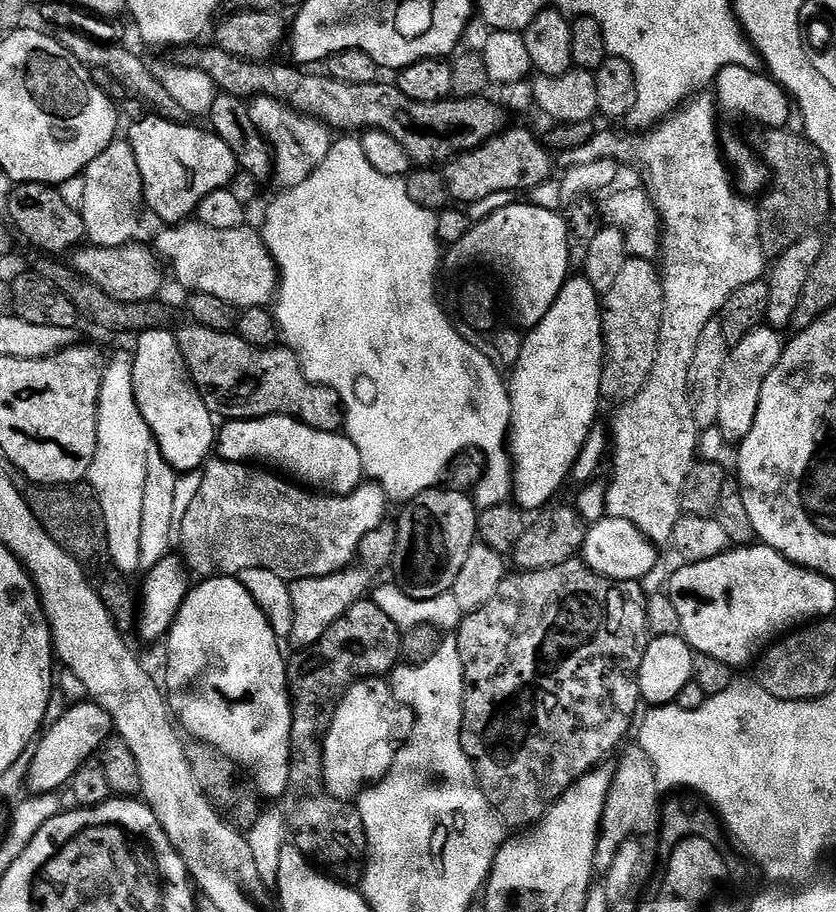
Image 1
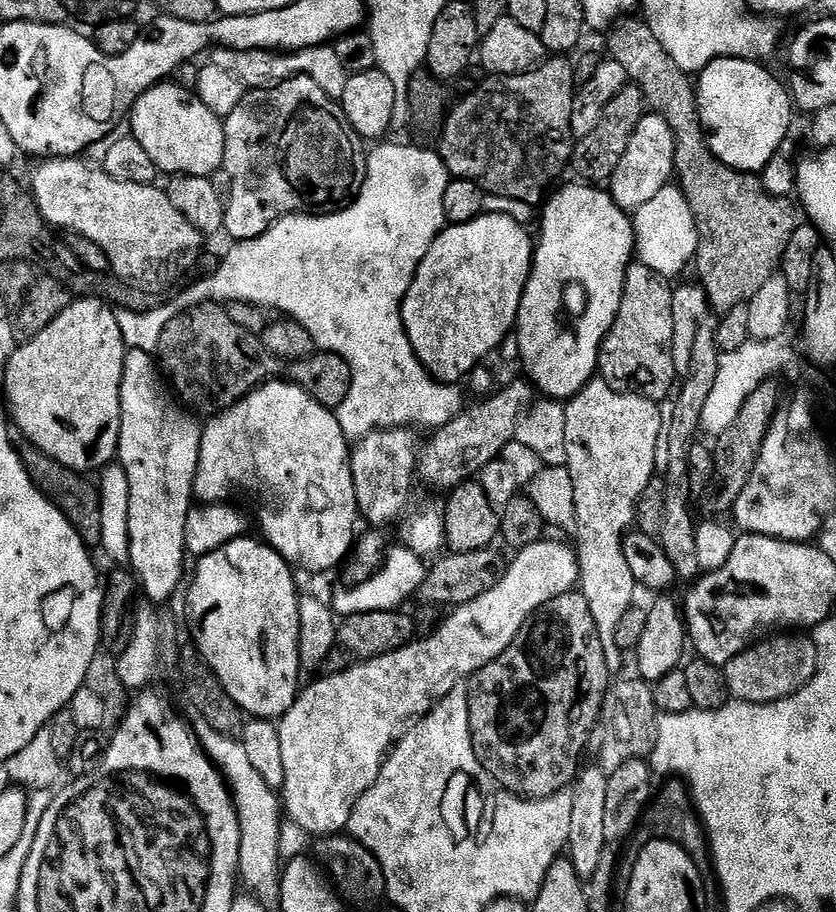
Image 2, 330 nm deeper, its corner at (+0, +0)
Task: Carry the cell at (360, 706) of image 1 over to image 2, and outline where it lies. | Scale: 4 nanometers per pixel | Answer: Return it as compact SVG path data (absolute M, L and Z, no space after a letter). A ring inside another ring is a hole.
M551 538L539 540L534 546L526 546L519 549L515 553L516 556L512 561L507 561L506 567L501 571L500 580L490 590L486 590L486 594L478 594L478 598L474 598L474 602L466 602L465 604L453 607L452 612L443 617L442 623L431 636L427 638L417 638L404 648L399 648L396 652L391 652L385 656L374 658L365 664L359 664L353 668L347 668L345 672L338 672L329 675L328 680L320 680L317 684L312 684L303 689L297 695L294 706L290 706L290 710L285 716L280 717L278 727L280 729L280 741L282 742L282 770L286 772L284 779L284 787L282 789L282 808L286 813L287 819L299 826L303 832L311 834L313 837L335 836L343 833L348 827L352 811L356 808L356 803L366 794L366 790L370 790L374 786L374 782L378 778L378 774L382 770L388 753L392 751L397 740L408 731L409 727L416 723L421 716L425 716L435 704L442 698L446 698L446 694L450 694L450 690L454 690L461 683L460 676L463 678L471 678L475 672L482 666L486 666L494 658L498 658L498 654L502 654L506 650L506 646L510 646L510 642L514 642L514 638L518 634L518 630L522 630L524 623L528 621L528 617L532 616L542 606L546 606L546 602L550 602L554 598L558 598L562 594L573 591L577 587L580 562L571 547L568 548L564 544L555 544Z

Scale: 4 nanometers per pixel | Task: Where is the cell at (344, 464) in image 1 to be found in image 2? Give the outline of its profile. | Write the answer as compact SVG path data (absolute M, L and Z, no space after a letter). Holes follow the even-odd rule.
M276 378L271 382L261 384L244 400L239 400L230 410L220 413L219 416L211 417L203 425L202 446L198 454L198 470L196 471L192 491L195 499L200 504L233 504L243 506L249 513L252 511L256 515L257 522L260 523L261 534L259 533L259 535L267 543L271 544L274 551L293 569L299 570L301 568L304 572L328 572L331 568L338 567L337 569L339 569L349 559L354 547L354 541L358 536L358 531L356 532L358 509L356 506L356 495L354 494L350 441L345 436L333 409L323 408L317 400L310 398L310 394L304 388L301 388L299 383L288 382L292 384L283 384L282 381L283 379Z

